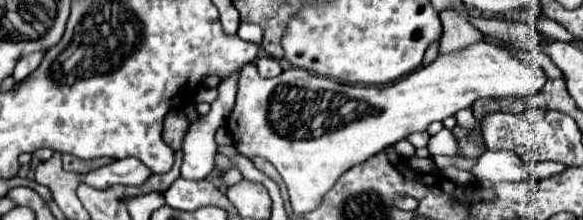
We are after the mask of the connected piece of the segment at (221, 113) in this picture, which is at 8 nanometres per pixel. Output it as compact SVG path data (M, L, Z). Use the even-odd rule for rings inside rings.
M240 70L232 72L228 78L224 78L220 84L218 84L218 98L212 102L212 110L202 116L196 124L190 124L186 136L184 136L184 144L182 144L182 150L184 150L184 162L182 162L182 178L186 180L204 180L212 168L214 168L214 154L216 154L216 142L214 142L214 132L218 126L224 124L224 120L230 116L232 108L234 108L234 98L236 98L236 90L238 90L238 78L240 78Z

